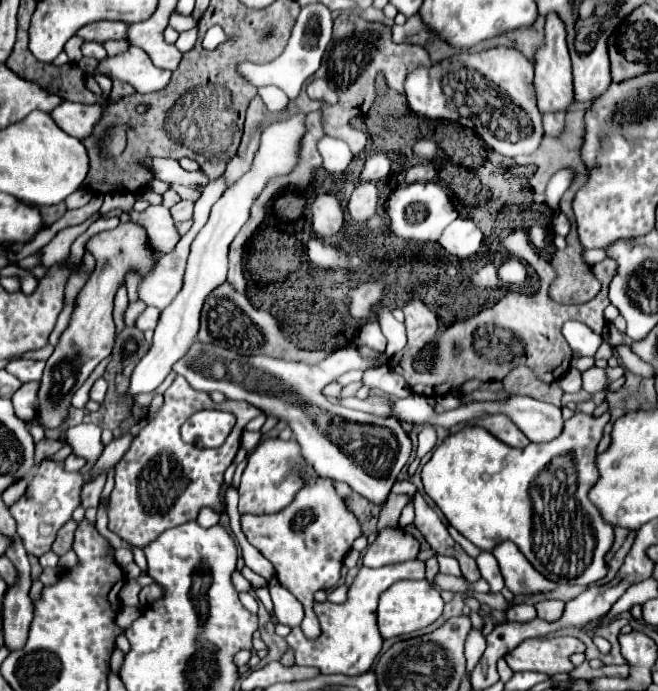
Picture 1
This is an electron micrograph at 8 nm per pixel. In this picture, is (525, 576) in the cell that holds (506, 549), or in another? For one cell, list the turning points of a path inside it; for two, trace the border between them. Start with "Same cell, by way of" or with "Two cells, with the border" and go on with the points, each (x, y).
Same cell, by way of (515, 562)

